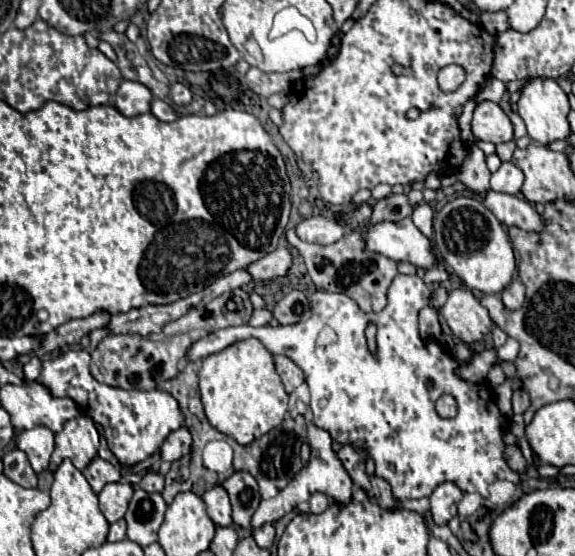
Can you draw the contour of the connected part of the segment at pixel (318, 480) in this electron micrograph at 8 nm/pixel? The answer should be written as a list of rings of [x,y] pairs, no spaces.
[[[309,426],[309,428],[307,428],[307,436],[309,436],[309,444],[311,444],[311,460],[309,460],[309,466],[303,468],[301,474],[297,474],[297,476],[287,484],[287,488],[281,490],[279,496],[275,496],[275,498],[271,498],[271,500],[263,500],[263,502],[259,504],[259,508],[255,510],[253,520],[251,520],[251,526],[253,526],[253,528],[257,528],[257,526],[261,526],[261,524],[265,524],[265,522],[275,522],[275,520],[279,520],[283,514],[291,512],[293,506],[297,506],[299,502],[307,500],[307,492],[309,492],[309,494],[323,492],[323,494],[327,494],[329,498],[333,498],[337,504],[349,504],[349,502],[351,502],[353,482],[351,482],[349,474],[345,472],[343,464],[339,462],[337,454],[335,454],[333,448],[331,448],[331,444],[333,444],[333,442],[331,442],[331,436],[329,436],[325,430],[317,428],[317,426]]]

